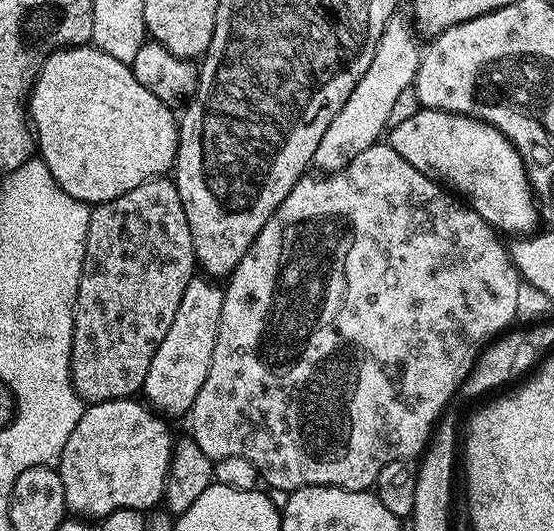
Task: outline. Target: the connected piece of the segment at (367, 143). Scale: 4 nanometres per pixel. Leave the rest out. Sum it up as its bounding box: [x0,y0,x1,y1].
[313,22,420,174]

